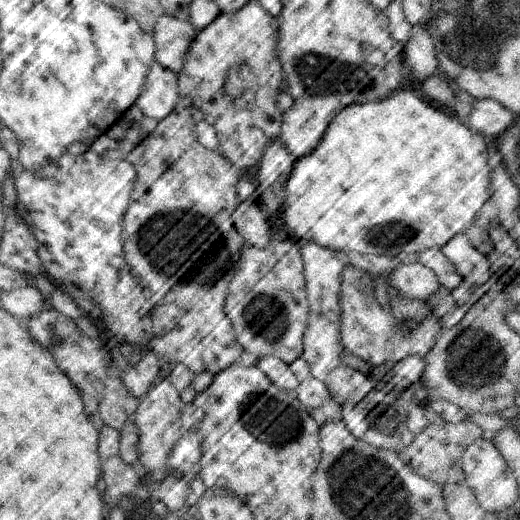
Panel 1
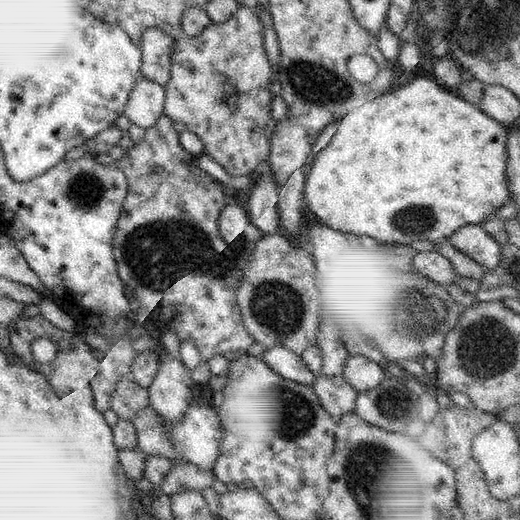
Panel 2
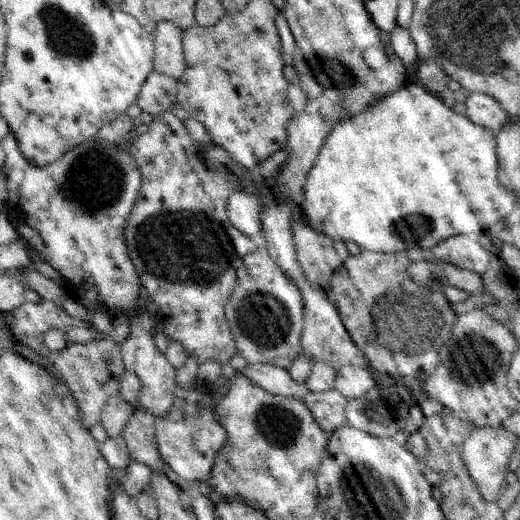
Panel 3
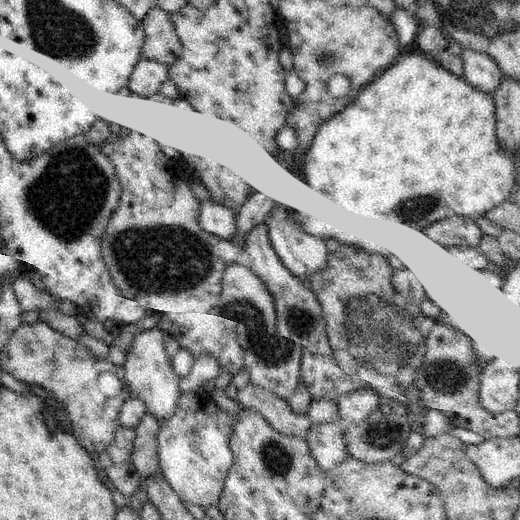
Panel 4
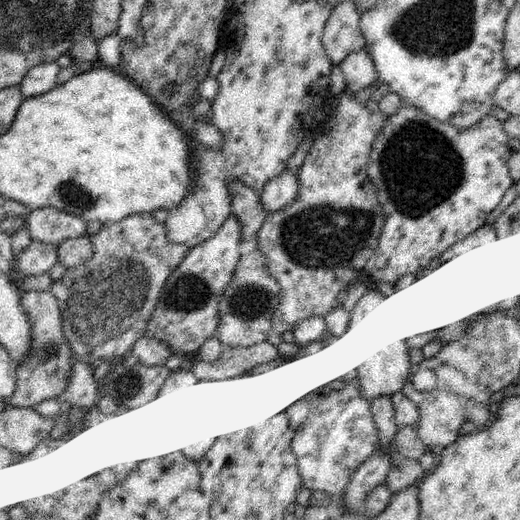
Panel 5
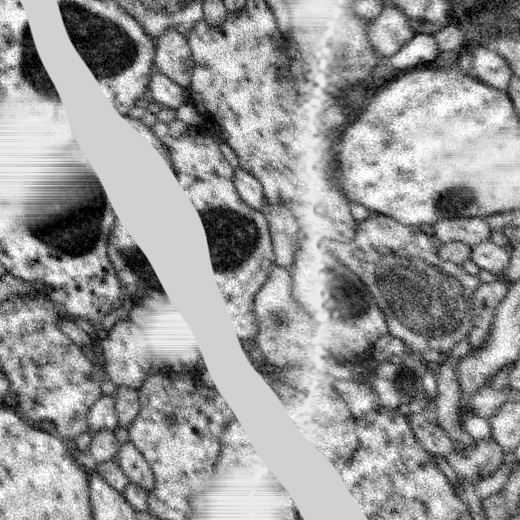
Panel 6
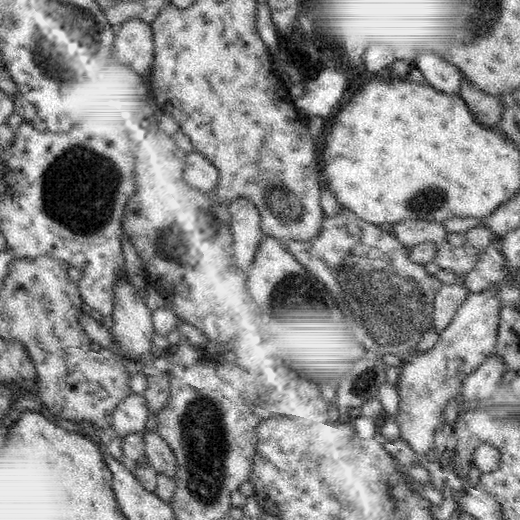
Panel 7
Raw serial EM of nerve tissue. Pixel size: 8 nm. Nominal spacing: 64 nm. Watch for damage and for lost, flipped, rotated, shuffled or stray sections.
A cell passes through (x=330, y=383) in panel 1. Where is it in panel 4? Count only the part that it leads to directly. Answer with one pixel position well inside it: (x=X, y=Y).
(x=355, y=408)

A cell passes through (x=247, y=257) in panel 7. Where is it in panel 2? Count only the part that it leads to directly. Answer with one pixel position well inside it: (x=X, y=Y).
(x=317, y=33)

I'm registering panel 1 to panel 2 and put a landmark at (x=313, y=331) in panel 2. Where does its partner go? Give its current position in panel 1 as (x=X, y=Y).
(x=301, y=342)

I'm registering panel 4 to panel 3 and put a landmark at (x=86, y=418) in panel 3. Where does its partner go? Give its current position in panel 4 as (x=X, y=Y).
(x=90, y=440)

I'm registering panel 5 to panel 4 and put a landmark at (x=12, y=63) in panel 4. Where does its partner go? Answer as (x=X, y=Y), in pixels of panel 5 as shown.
(x=483, y=47)

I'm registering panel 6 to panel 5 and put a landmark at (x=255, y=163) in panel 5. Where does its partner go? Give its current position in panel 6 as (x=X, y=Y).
(x=274, y=173)

